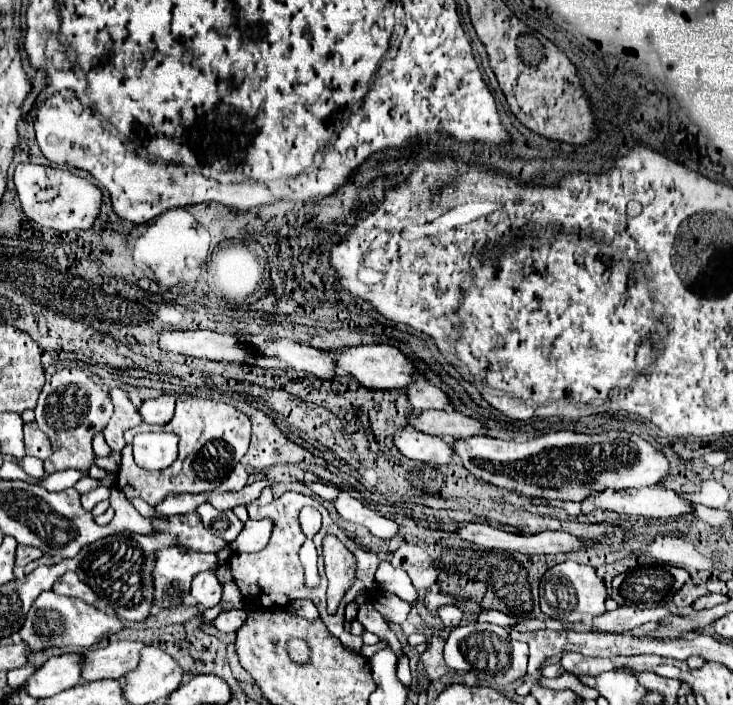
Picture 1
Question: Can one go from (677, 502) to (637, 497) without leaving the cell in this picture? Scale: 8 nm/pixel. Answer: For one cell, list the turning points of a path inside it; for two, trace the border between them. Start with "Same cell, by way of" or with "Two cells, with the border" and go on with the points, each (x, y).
Same cell, by way of (657, 501)

